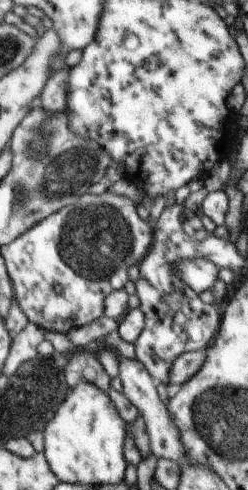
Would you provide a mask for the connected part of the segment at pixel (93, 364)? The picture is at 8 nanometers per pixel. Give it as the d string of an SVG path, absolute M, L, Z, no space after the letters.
M84 347L74 351L73 357L65 367L65 379L70 389L81 381L91 381L103 393L109 391L111 377L105 371L93 347Z

